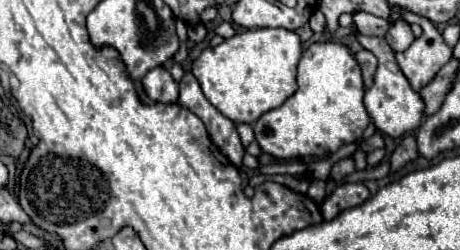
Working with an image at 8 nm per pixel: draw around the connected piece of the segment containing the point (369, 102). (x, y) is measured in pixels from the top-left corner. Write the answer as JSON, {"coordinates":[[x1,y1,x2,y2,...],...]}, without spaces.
{"coordinates":[[356,32,355,35,362,47,370,52,374,52,374,56,378,58,378,70,376,70,374,86,364,96,366,110,370,114,370,118,374,120,376,128,386,132,386,134,390,134,390,136,394,136,394,138,398,138,398,136,402,136,406,132,416,130,420,126,420,122,424,120,424,100,410,86,408,78,398,68,392,48,388,48,384,38,370,38,370,36,364,36,359,32]]}

